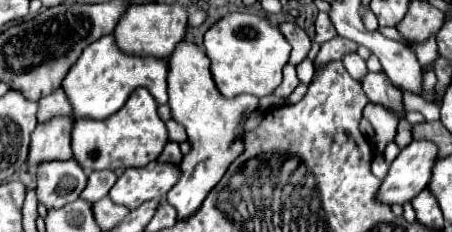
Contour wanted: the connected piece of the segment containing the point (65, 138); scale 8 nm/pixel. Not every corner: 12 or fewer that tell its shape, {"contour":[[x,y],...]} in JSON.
{"contour":[[51,117],[31,135],[29,167],[71,159],[75,117]]}

